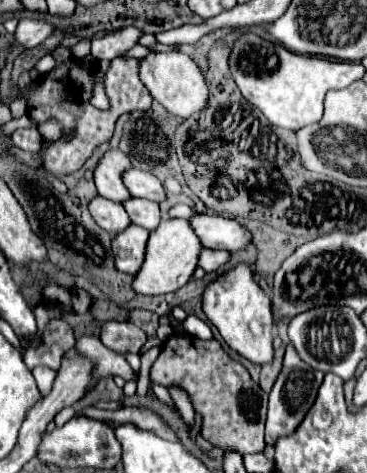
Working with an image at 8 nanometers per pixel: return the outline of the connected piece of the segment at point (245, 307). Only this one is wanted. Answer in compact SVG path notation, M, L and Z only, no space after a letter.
M239 264L235 270L229 270L219 280L211 282L203 294L203 312L215 324L225 344L247 358L253 364L271 364L273 362L273 310L271 298L255 282L251 268Z

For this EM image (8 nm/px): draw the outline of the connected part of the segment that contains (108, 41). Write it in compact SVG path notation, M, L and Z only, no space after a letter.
M135 26L131 28L123 28L117 30L115 34L109 34L101 40L93 40L91 42L91 56L97 60L113 60L121 54L125 54L127 50L131 50L133 46L137 46L141 38L141 30L135 30Z

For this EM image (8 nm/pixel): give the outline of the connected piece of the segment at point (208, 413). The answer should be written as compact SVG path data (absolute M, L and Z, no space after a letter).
M173 334L161 348L159 358L151 366L151 380L163 386L177 384L185 388L197 412L203 414L203 436L219 448L233 448L241 454L257 454L265 448L265 422L267 422L267 396L261 386L255 386L243 364L231 360L217 340L199 340L189 334Z

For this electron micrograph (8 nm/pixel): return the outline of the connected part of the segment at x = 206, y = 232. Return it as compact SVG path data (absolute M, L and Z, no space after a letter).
M197 214L191 218L191 226L205 248L239 252L251 244L251 232L231 218Z

